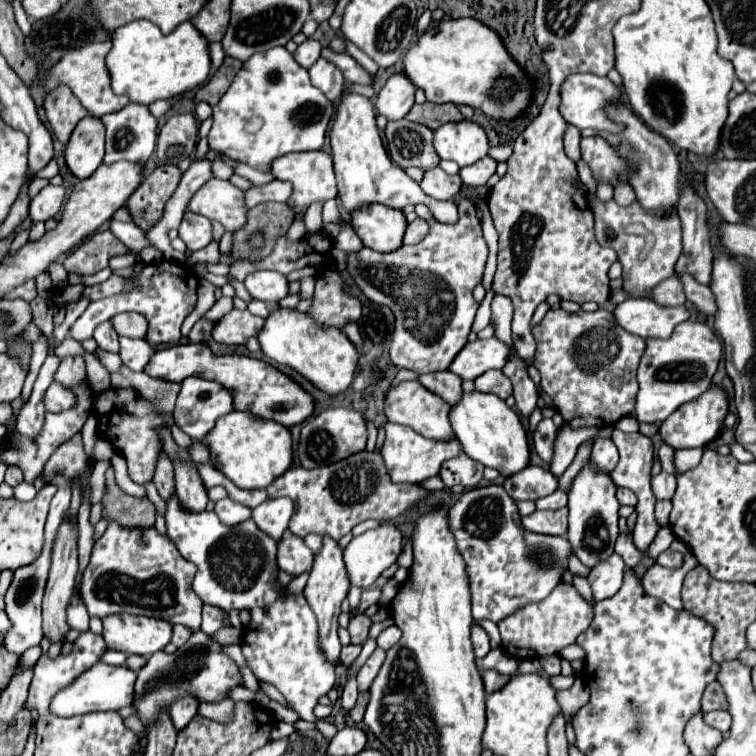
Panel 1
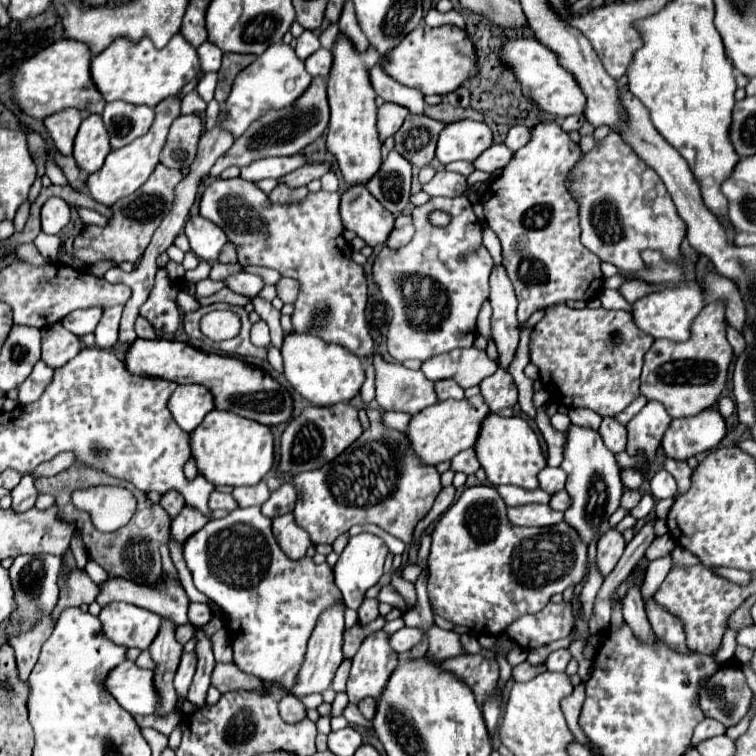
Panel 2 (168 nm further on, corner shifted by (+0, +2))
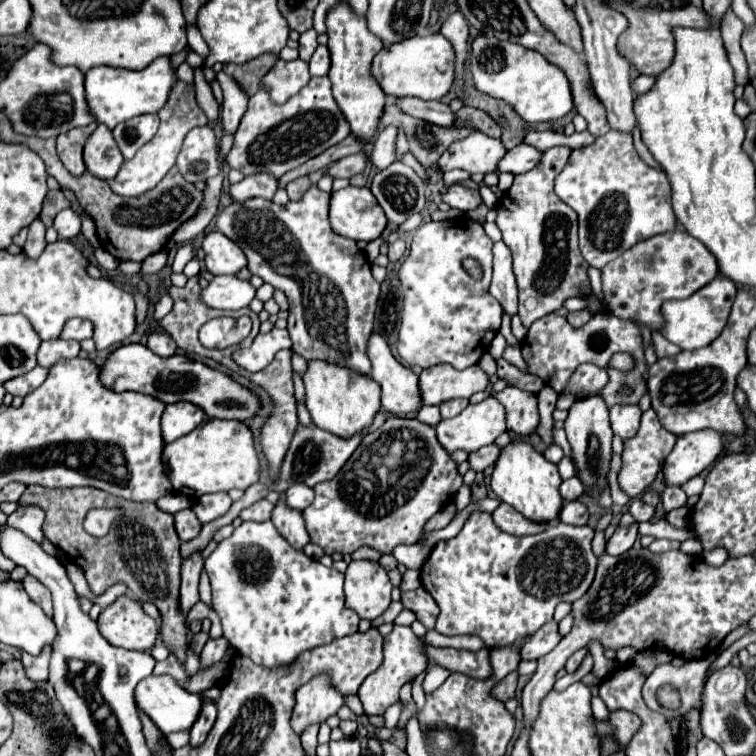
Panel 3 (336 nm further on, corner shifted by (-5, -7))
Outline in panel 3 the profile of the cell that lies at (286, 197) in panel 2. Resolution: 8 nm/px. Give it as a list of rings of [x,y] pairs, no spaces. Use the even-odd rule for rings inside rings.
[[[302,176],[302,178],[296,178],[294,182],[290,182],[290,184],[286,186],[286,192],[288,192],[290,200],[300,200],[302,194],[308,190],[310,184],[312,184],[312,182],[310,182],[308,176]]]

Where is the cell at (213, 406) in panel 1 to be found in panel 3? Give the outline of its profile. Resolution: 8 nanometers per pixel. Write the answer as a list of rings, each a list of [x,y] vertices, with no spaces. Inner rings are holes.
[[[174,402],[168,404],[162,414],[162,438],[164,442],[172,442],[188,432],[192,432],[196,426],[202,424],[206,416],[200,408],[192,406],[190,402]]]

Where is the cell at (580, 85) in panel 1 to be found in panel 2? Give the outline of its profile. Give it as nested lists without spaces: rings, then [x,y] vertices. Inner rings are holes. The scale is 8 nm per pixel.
[[[535,39],[509,41],[509,43],[505,43],[505,47],[501,51],[501,61],[503,61],[503,65],[509,65],[515,75],[519,75],[523,95],[527,95],[527,99],[533,101],[539,109],[543,109],[559,119],[585,113],[585,107],[587,107],[585,93],[581,91],[575,77],[563,65],[559,65],[559,57],[555,53],[551,53],[551,49],[545,47],[543,43],[539,43]]]

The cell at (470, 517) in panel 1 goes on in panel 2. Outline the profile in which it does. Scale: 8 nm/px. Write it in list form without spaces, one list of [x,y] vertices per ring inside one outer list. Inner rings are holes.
[[[493,485],[469,487],[439,517],[433,529],[429,555],[429,599],[439,617],[463,625],[479,635],[501,635],[509,621],[521,615],[537,613],[555,593],[583,579],[587,569],[587,547],[579,535],[563,521],[553,527],[517,527],[507,519],[507,505]]]

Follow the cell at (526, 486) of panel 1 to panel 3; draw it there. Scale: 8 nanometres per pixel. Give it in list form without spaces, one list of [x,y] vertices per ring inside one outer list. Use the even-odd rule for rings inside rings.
[[[578,476],[568,478],[568,480],[564,480],[562,486],[560,486],[560,494],[562,494],[562,498],[564,498],[566,502],[576,500],[576,498],[580,498],[580,496],[584,494],[584,484],[580,482]]]

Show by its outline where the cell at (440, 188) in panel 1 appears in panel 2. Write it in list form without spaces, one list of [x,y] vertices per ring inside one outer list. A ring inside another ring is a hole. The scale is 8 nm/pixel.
[[[449,171],[435,173],[435,177],[423,185],[423,191],[427,195],[441,195],[441,197],[463,195],[465,189],[467,189],[467,179],[459,173],[449,173]]]

